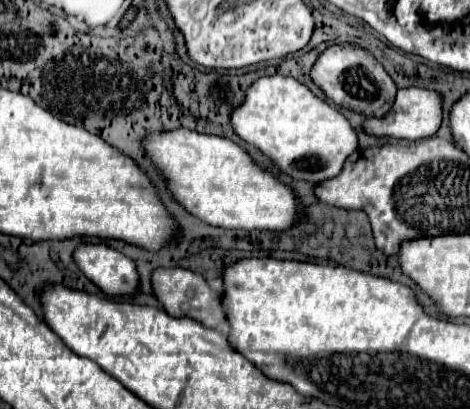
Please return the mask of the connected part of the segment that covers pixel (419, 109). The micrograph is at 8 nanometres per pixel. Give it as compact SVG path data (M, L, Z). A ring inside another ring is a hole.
M405 88L405 90L399 90L393 110L385 118L369 118L365 122L365 130L375 136L421 140L421 138L433 136L439 130L441 118L443 118L443 96L439 92L425 90L425 88Z

